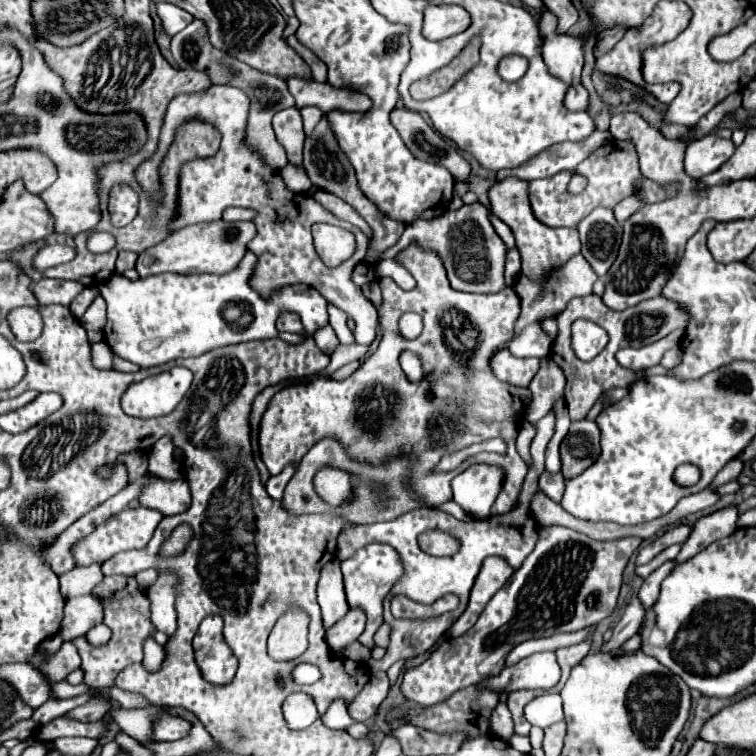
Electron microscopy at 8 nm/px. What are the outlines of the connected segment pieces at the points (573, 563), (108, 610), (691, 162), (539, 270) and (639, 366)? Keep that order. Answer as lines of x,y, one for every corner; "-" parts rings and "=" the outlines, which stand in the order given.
538,526
534,550
494,594
478,622
460,638
446,638
426,662
404,672
404,696
420,706
436,706
454,692
498,674
504,668
508,652
516,644
530,638
574,632
602,622
618,604
624,568
640,542
642,540
636,536
598,542
570,528
=
108,576
108,578
104,578
94,588
94,596
102,600
102,606
104,606
104,624
112,630
112,638
108,640
108,644
104,644
104,648
92,648
92,644
86,642
86,636
80,636
80,638
72,640
72,644
80,652
82,660
80,668
84,670
83,682
95,689
99,689
99,695
105,695
101,693
101,690
114,684
114,678
116,678
116,674
120,670
124,670
128,664
134,664
134,662
142,660
142,642
144,642
146,636
154,634
156,628
150,622
150,602
148,602
148,596
146,596
146,592
142,592
138,588
138,584
136,584
136,580
132,576
=
708,134
690,142
686,150
686,170
692,178
702,178
716,172
732,154
736,146
732,140
722,140
716,134
=
504,178
488,188
488,200
492,212
510,226
515,236
516,246
521,256
522,274
530,276
532,282
542,282
546,272
556,272
566,264
572,256
581,250
581,242
575,228
548,228
534,218
528,202
528,182
520,178
=
674,330
672,334
668,334
666,338
644,346
644,348
624,348
618,352
618,364
630,370
646,370
650,366
660,364
662,356
666,350
670,348
680,348
680,340
684,340
684,332
682,330

